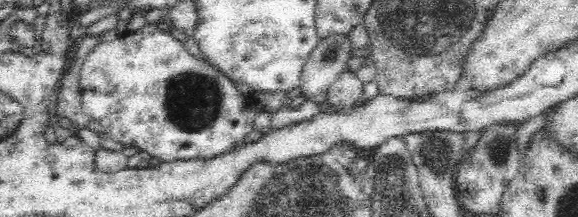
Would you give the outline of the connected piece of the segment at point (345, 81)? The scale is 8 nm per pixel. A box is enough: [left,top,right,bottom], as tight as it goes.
[320,72,363,113]

